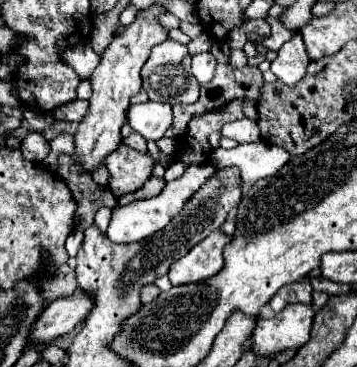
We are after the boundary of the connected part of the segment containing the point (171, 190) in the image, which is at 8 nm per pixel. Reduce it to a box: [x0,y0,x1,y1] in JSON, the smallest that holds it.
[107,163,215,243]

